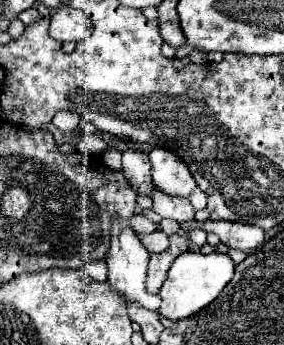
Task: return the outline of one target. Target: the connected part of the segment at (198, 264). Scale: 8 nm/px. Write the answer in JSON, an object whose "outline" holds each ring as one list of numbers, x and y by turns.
{"outline":[[183,253,179,255,171,269,169,269,169,275,161,287,161,309,159,313,163,313,167,319,171,321,179,321,179,319,185,319,197,311,201,311,203,307,207,307,213,299,219,297,219,293,225,289,225,285,233,279,233,273,235,273,235,263,229,255,223,255,223,253,209,253,209,255,203,255,203,253]]}

